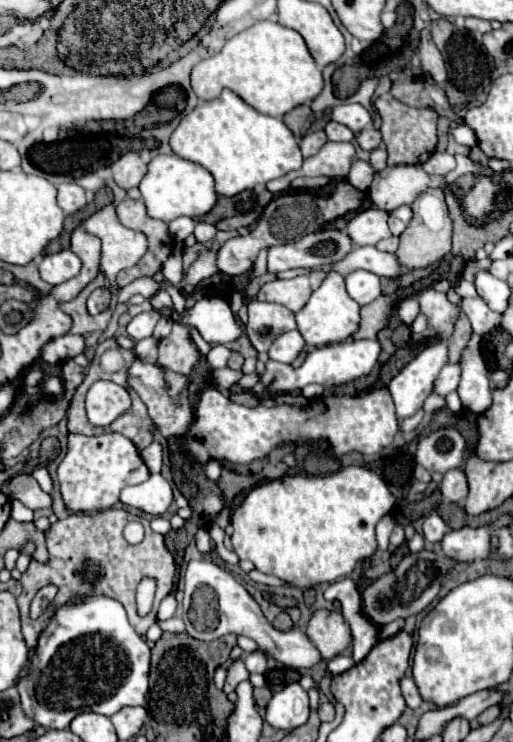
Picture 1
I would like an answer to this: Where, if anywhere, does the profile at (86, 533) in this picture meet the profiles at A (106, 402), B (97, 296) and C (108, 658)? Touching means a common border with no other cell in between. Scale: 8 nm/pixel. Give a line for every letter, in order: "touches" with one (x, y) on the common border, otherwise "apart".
A: apart
B: apart
C: touches (86, 596)

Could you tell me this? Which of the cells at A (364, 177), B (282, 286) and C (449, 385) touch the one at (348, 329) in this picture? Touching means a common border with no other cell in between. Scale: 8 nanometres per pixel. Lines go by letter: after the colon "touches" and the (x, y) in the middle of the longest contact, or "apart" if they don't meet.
A: apart
B: touches (311, 293)
C: apart

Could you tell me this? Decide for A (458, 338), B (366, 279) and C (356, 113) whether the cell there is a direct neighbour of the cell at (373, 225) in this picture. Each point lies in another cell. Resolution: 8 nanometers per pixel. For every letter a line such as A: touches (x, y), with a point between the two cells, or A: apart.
A: apart
B: apart
C: apart

